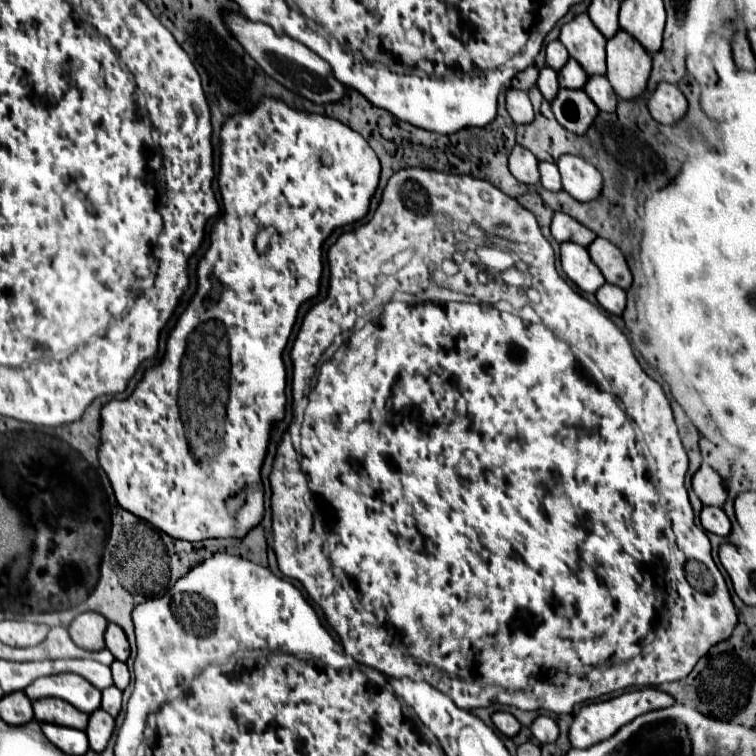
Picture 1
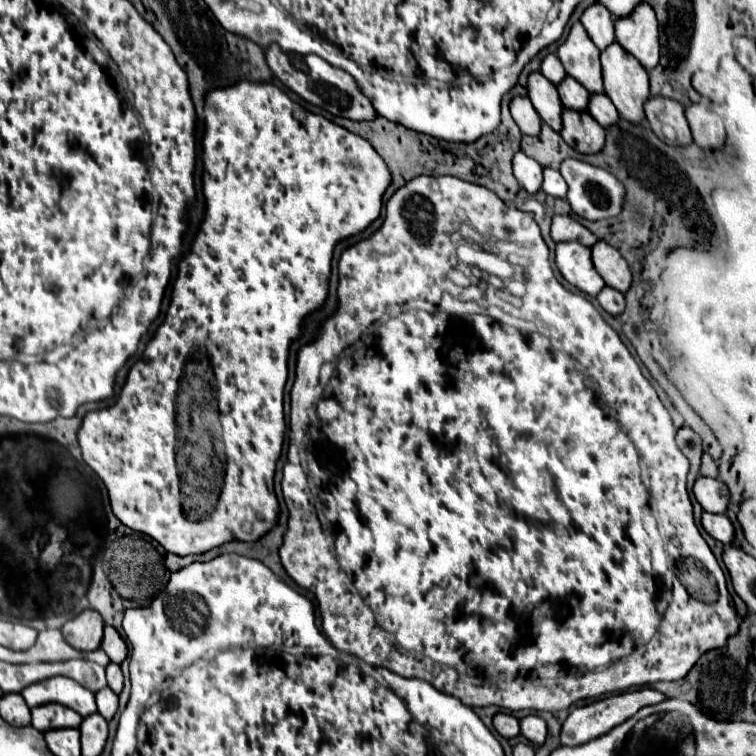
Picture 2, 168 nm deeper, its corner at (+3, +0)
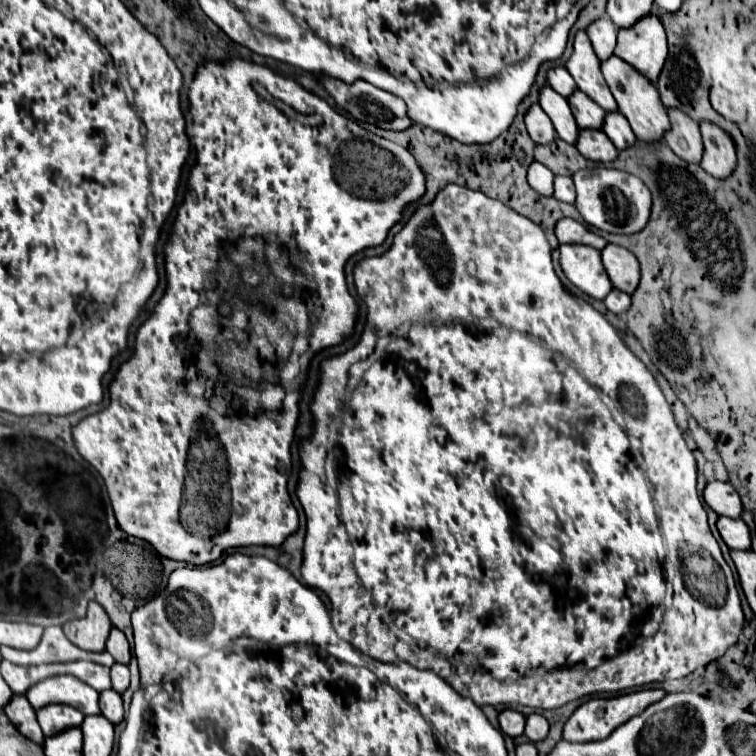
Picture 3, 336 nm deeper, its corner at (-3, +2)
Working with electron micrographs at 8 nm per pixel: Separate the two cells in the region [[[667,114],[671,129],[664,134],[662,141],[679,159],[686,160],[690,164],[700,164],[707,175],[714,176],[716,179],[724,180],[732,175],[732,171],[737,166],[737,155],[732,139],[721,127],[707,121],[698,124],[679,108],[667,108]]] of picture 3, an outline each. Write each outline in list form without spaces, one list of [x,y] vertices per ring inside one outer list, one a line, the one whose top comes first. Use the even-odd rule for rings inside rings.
[[[667,108],[671,129],[663,136],[663,142],[674,151],[679,159],[690,164],[699,164],[703,157],[704,147],[697,121],[679,108]]]
[[[703,121],[700,132],[703,140],[703,157],[700,166],[707,175],[724,180],[734,171],[737,155],[730,136],[721,127]]]

